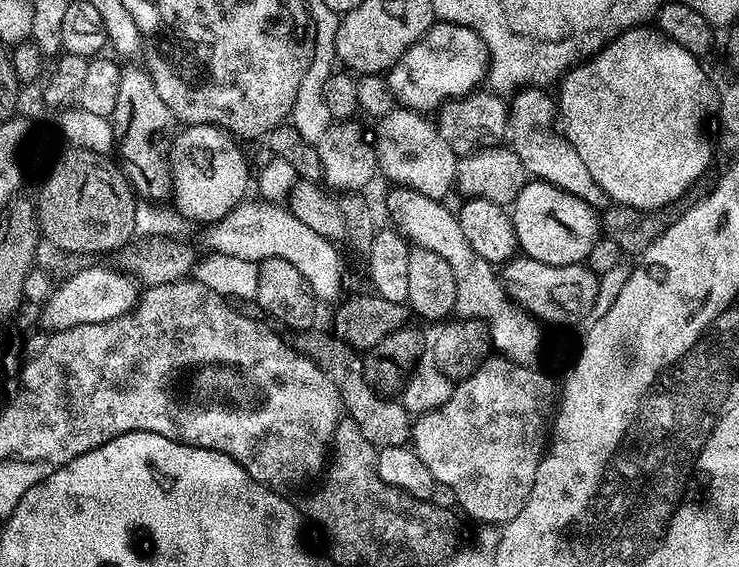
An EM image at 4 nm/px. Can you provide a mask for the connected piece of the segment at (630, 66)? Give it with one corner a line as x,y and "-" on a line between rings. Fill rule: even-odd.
641,26
631,28
621,32
599,52
588,57
587,60
569,68
559,81
560,96
558,95
558,128
577,150
578,158
582,158
582,163
586,165
586,170
590,170
594,182
606,190
606,194
613,202
634,206
641,210
659,210
681,199
691,189
692,183
704,172
709,171
712,160
712,144
708,141
708,136
704,133
704,123
708,120
708,115
713,115
718,104
718,88
712,85
710,77
704,73
701,61
690,50
682,50
678,42
674,42
666,33
657,30
652,26

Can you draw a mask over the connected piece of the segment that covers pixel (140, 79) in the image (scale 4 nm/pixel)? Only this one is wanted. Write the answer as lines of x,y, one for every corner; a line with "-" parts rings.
121,67
118,78
118,102
121,106
128,104
128,125
118,140
118,153
132,168
140,171
140,176
132,176
130,183
137,193
145,196
148,202
167,201
172,195
172,142
174,129
178,121
172,115
170,106
162,102
158,90
154,90
154,82
147,68

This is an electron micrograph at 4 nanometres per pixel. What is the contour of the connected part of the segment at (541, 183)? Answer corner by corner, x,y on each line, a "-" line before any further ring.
529,179
524,189
518,194
516,201
510,205
510,211
519,251
523,255
529,256
531,260
546,262
550,266
584,264
590,250
594,250
596,241
602,236
602,220
597,209
582,202
582,198
574,198
574,194
570,194
553,184
547,184
545,180

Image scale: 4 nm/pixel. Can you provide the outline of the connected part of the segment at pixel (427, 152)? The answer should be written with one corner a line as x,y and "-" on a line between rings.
403,106
393,107
392,110
378,120
375,125
376,162
379,175
393,185
418,190
426,194
426,198
438,201
445,199
448,191
452,192
456,183
457,155
442,138
435,123
427,115
414,112

